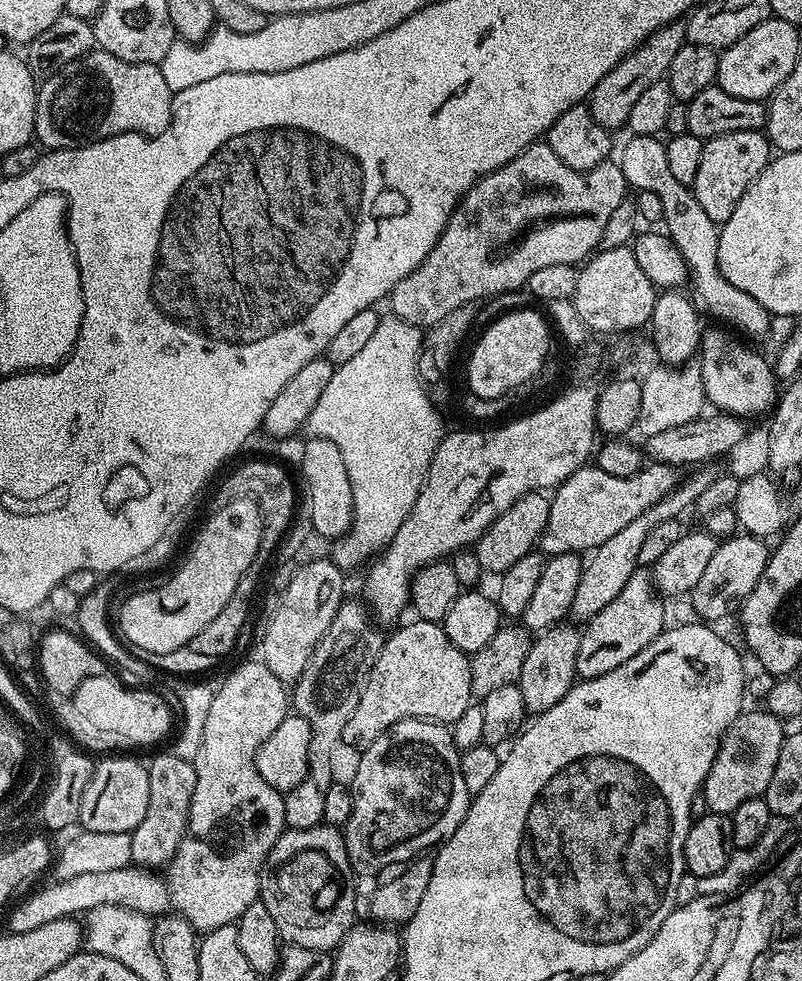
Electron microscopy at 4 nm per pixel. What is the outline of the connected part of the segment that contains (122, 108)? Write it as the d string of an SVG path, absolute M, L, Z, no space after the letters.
M93 50L87 52L83 60L75 60L73 64L68 64L47 77L37 87L35 139L45 149L55 150L81 148L93 140L105 140L127 132L139 132L140 135L151 138L162 134L170 126L173 95L170 86L166 86L166 78L162 78L159 64L122 62L122 58L114 58L114 54Z

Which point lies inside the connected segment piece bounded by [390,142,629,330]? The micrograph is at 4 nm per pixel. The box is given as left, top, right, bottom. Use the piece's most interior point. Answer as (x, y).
(533, 212)

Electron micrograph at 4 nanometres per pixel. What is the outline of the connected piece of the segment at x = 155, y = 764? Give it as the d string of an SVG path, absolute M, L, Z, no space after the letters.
M172 750L154 757L150 762L147 761L146 767L150 778L150 806L146 806L146 815L130 834L130 850L133 865L156 870L167 865L182 842L188 825L190 798L194 798L196 775L192 761L178 758Z

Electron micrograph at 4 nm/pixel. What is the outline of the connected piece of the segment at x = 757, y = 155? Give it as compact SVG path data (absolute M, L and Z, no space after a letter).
M734 130L730 134L718 134L704 141L698 174L690 187L692 196L698 198L698 206L702 206L710 222L717 226L726 223L730 214L734 214L734 206L742 202L742 194L750 190L754 178L766 170L773 156L774 149L763 131Z

